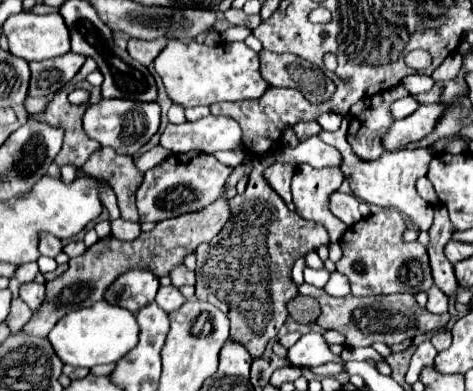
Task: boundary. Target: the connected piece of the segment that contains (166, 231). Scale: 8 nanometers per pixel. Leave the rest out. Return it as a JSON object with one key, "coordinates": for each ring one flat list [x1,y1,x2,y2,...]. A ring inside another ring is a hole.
{"coordinates":[[217,200,215,204,211,204,199,212,163,220,151,232,143,232,133,242,123,242,113,236,101,238,91,248,87,248,87,252,85,252,87,256,71,258,69,270,65,274,47,282,47,298,43,302,43,308,39,308,39,312,35,312,31,316,31,320,25,324,23,332,31,332,33,336,47,336,51,332,51,328,59,322,59,318,63,318,67,312,83,308,83,306,91,306,93,302,103,300,103,294,111,286,111,282,115,282,115,278,127,270,143,268,143,270,153,272,155,276,167,276,171,272,171,268,175,268,175,264,181,264,183,258,191,250,195,250,199,244,215,238,227,220,229,220,227,200]]}

